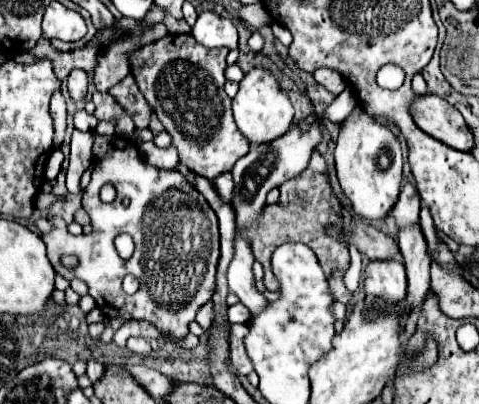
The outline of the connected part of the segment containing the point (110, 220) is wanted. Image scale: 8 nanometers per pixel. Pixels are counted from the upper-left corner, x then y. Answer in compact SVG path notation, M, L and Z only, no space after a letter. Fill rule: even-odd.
M95 137L93 155L97 167L91 171L91 181L83 191L83 205L91 217L93 233L91 235L71 235L67 231L67 225L63 225L61 217L49 219L53 229L47 235L41 235L47 245L47 257L53 263L55 271L70 281L71 277L77 277L89 285L89 295L95 299L97 307L103 311L105 317L125 317L129 319L145 319L153 321L161 331L169 333L171 337L183 337L189 333L187 325L195 319L201 305L211 301L211 295L215 291L215 271L219 261L219 227L217 227L217 215L209 207L209 203L199 195L199 191L181 175L177 169L163 171L151 167L141 155L133 141L123 137ZM105 183L113 183L117 189L117 197L113 203L103 203L99 199L99 189ZM129 197L129 205L123 205L123 199ZM121 233L133 235L135 241L135 253L129 261L123 261L117 255L117 249L113 245L113 239ZM61 253L73 253L79 257L77 269L68 269L61 265ZM125 275L135 275L141 281L141 287L135 295L127 295L121 287L121 281Z

